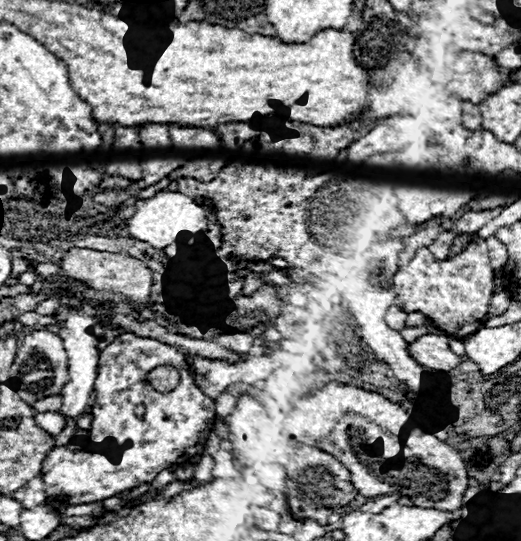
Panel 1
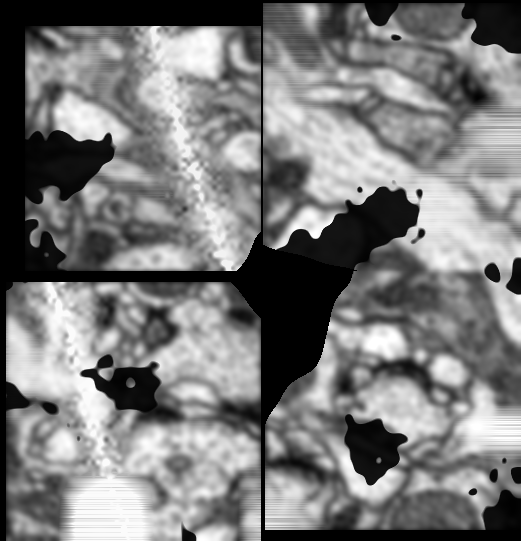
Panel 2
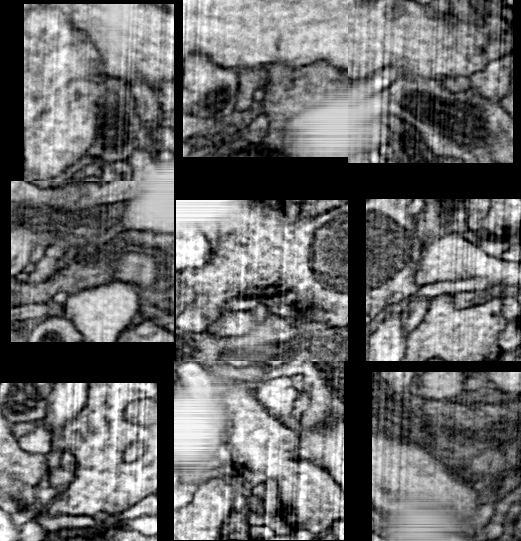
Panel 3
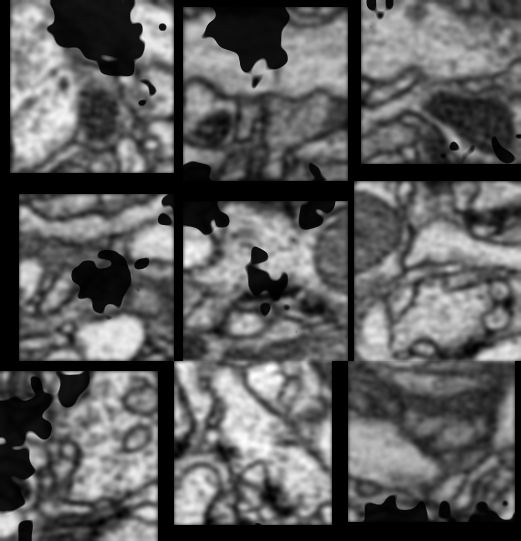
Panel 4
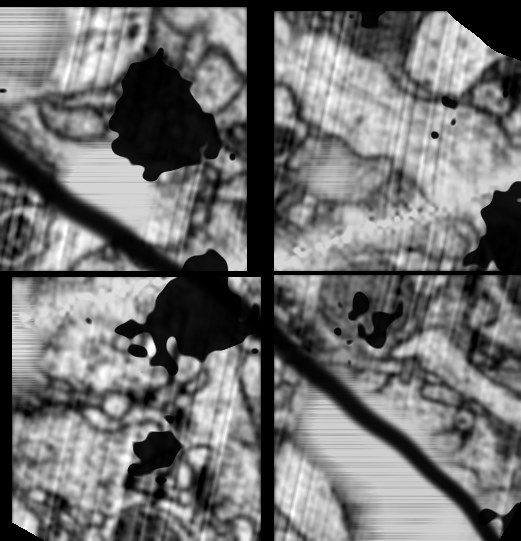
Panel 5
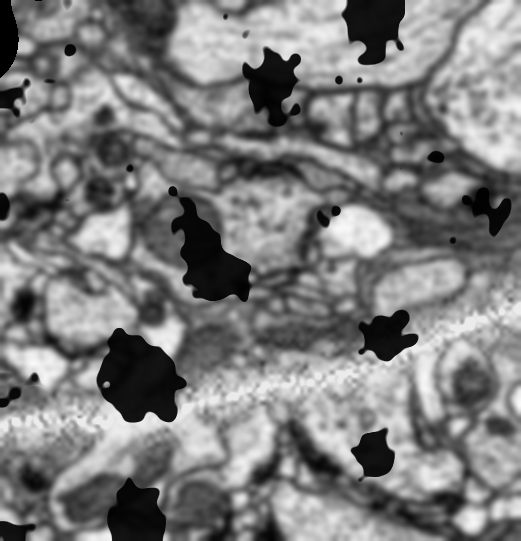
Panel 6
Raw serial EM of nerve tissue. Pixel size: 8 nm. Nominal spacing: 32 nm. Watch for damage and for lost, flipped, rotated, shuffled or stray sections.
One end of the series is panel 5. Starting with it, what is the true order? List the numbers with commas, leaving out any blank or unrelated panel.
5, 4, 3, 2, 1, 6

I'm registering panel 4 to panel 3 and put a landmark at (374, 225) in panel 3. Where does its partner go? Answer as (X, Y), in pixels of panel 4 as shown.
(362, 207)

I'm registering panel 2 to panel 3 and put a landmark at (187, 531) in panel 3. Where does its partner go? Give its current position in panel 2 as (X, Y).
(199, 355)

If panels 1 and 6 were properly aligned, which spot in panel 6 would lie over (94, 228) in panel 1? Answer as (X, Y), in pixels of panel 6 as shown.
(432, 238)

